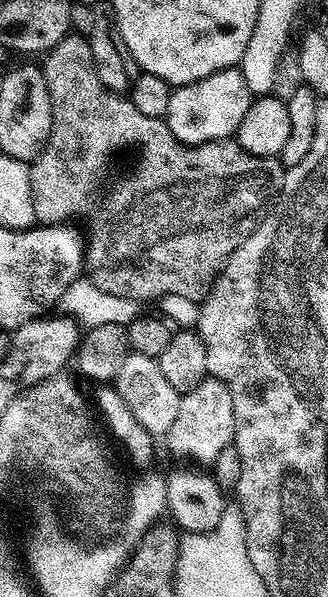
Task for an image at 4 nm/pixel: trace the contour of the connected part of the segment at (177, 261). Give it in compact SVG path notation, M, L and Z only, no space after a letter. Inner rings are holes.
M78 32L66 34L48 50L41 69L49 88L53 124L45 148L30 163L36 223L57 226L70 223L70 218L83 218L87 225L85 274L101 292L125 296L137 304L154 298L162 300L165 296L185 296L202 303L229 256L255 231L261 215L282 190L283 163L278 158L253 156L235 140L196 146L179 142L164 119L144 116L133 108L130 97L114 94L101 84L93 64L91 43ZM122 150L139 150L135 154L135 167L125 171L108 188L107 198L103 198L107 169L115 154Z

